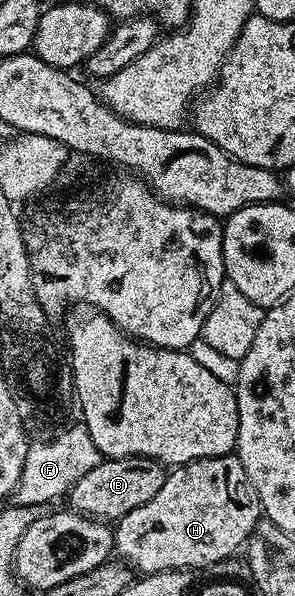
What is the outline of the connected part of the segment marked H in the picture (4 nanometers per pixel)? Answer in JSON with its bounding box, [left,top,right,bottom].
[114,454,261,574]

